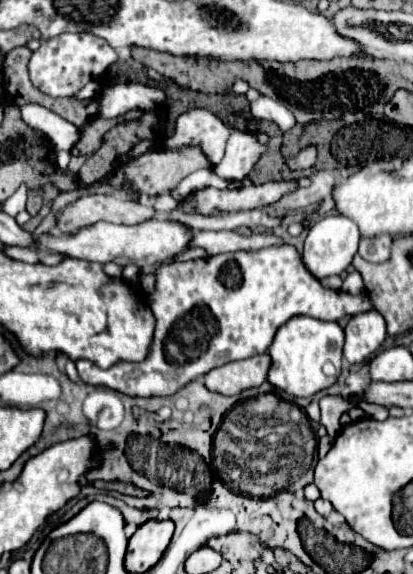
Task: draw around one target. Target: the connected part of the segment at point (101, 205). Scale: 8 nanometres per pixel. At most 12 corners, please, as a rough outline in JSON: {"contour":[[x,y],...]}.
{"contour":[[116,193],[80,195],[56,215],[64,233],[98,221],[136,225],[154,209]]}

